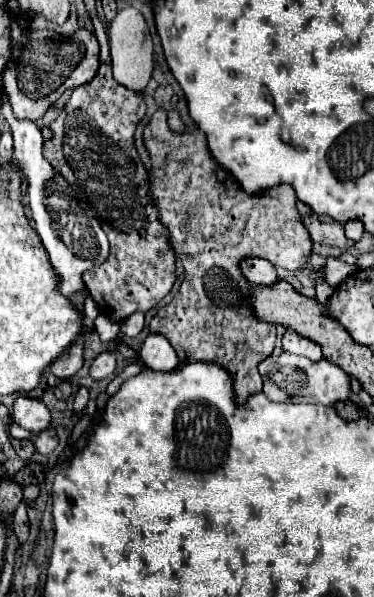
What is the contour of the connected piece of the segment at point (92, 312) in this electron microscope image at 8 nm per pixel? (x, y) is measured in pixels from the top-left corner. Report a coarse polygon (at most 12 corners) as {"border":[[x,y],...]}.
{"border":[[86,296],[84,300],[84,316],[92,326],[98,318],[96,302]]}

